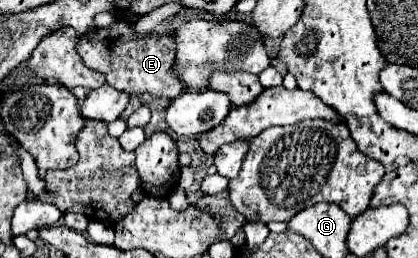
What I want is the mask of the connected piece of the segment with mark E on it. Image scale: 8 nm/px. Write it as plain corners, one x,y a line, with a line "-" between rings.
115,20
109,28
95,28
77,40
77,54
89,68
105,74
107,84
113,88
137,96
149,92
151,96
165,96
171,100
185,90
185,84
173,74
175,50
177,46
171,34
137,34
129,20

